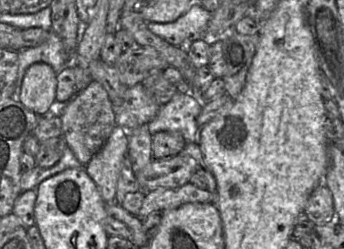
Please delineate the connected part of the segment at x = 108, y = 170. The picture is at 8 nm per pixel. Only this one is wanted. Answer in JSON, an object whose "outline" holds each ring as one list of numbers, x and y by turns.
{"outline":[[116,125,104,146,92,157,85,170,96,184,100,196,105,203,115,201,117,181,123,160,128,155,129,132]]}

